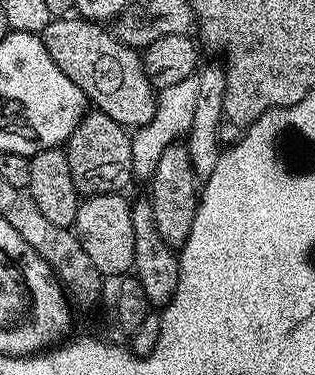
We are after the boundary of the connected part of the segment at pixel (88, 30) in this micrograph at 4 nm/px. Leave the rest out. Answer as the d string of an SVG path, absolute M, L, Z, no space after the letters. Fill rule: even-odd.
M55 16L51 23L42 32L45 52L53 56L53 64L81 88L83 97L98 113L109 116L117 120L117 124L128 128L138 128L147 124L154 116L157 91L147 78L147 73L143 67L143 59L138 49L126 46L115 37L110 29L104 28L98 21L91 21L89 18L78 16Z

